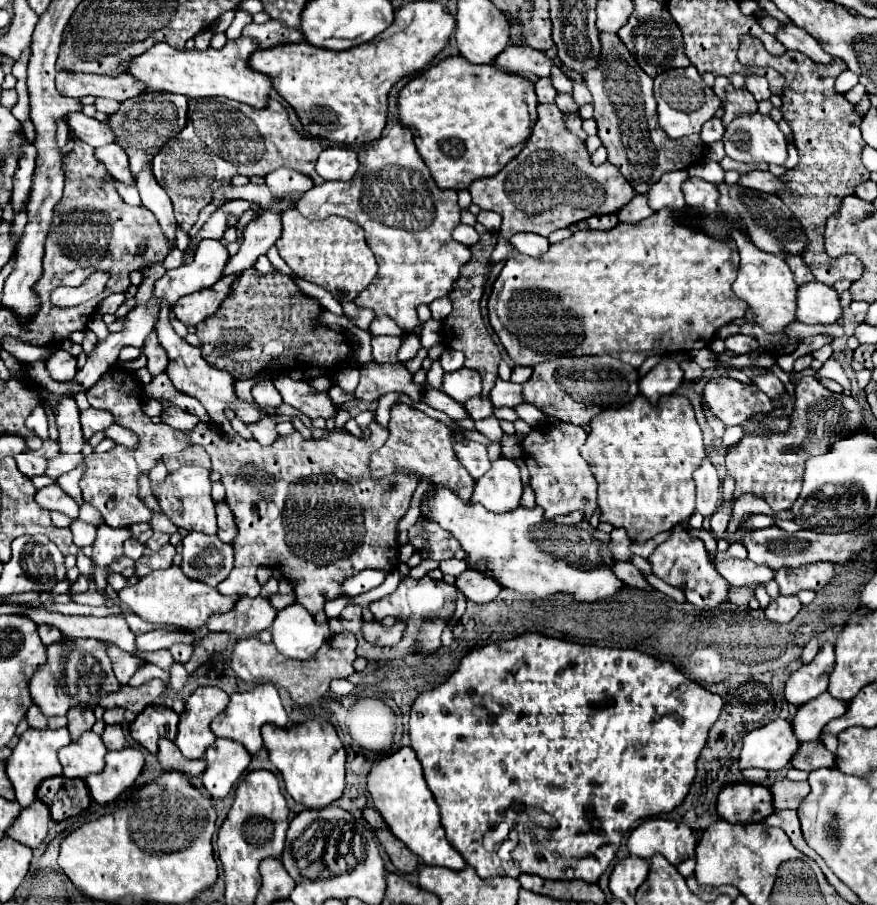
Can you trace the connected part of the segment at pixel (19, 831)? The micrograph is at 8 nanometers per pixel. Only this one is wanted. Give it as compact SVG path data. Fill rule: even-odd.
M35 799L29 807L21 809L21 815L17 817L17 821L7 829L7 835L31 849L35 849L47 835L49 831L49 809Z

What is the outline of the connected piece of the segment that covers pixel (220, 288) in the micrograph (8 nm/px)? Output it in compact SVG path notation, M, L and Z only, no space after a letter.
M233 273L233 277L223 277L217 285L213 285L213 289L203 289L193 295L181 297L177 301L177 305L173 307L173 313L187 327L197 325L203 319L215 315L217 309L221 307L221 303L225 301L225 297L231 295L233 283L239 279L239 275L241 273Z

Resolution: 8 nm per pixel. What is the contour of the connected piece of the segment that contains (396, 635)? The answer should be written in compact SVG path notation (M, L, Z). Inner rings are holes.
M373 623L373 631L363 631L363 637L375 645L395 645L397 641L401 641L403 631L405 631L403 623L395 623L393 627L383 627L379 623Z

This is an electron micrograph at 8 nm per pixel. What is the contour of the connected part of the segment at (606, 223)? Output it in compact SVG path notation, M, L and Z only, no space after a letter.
M613 213L613 215L593 215L593 217L577 223L577 225L571 225L569 229L571 231L577 231L577 229L613 229L617 225L619 225L619 219Z

